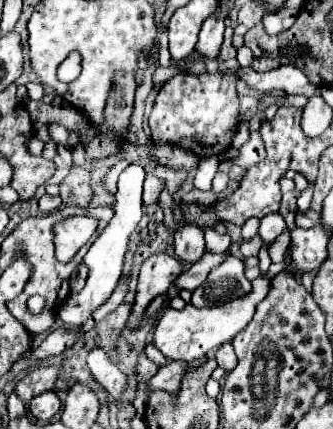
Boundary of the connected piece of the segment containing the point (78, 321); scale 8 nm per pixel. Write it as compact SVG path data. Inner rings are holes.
M129 165L121 175L119 175L117 183L117 205L114 207L114 216L111 219L111 223L107 225L107 229L101 233L101 237L95 239L95 243L91 245L91 249L87 251L85 255L85 265L89 267L89 277L87 277L87 283L83 287L81 293L71 293L67 297L67 301L63 301L63 305L59 307L59 319L69 327L69 329L81 329L83 323L91 317L91 313L103 305L109 295L113 293L119 277L121 277L121 271L123 271L123 257L125 257L125 251L127 251L127 241L131 237L131 233L135 231L137 223L141 221L141 191L143 191L143 183L146 177L146 173L141 165Z

